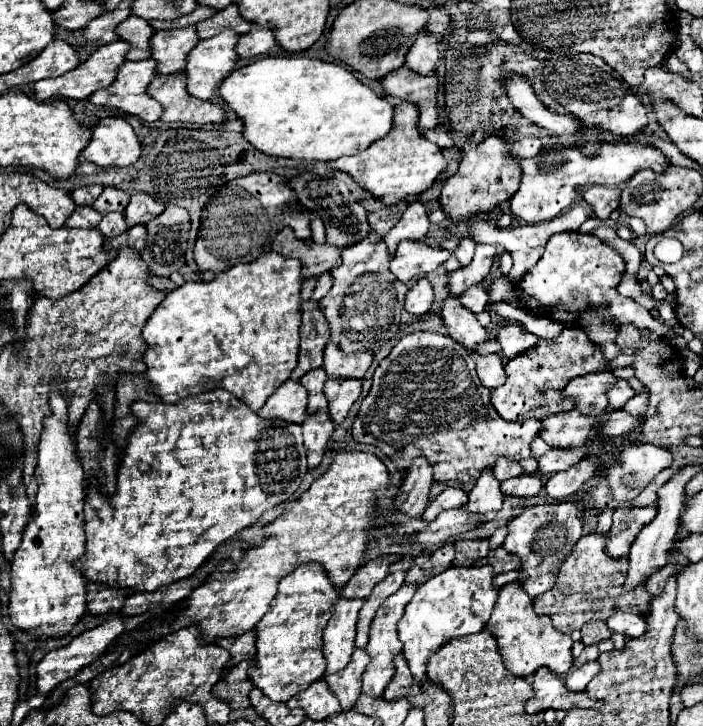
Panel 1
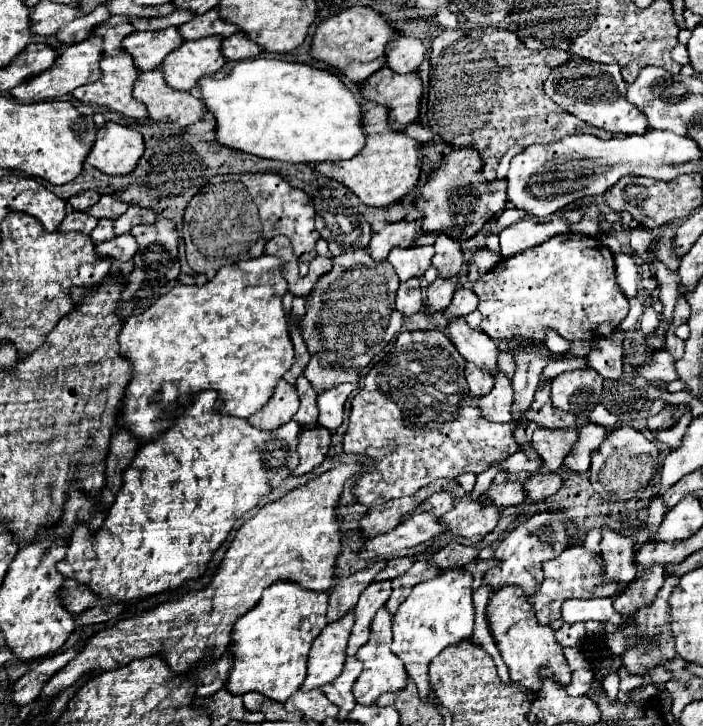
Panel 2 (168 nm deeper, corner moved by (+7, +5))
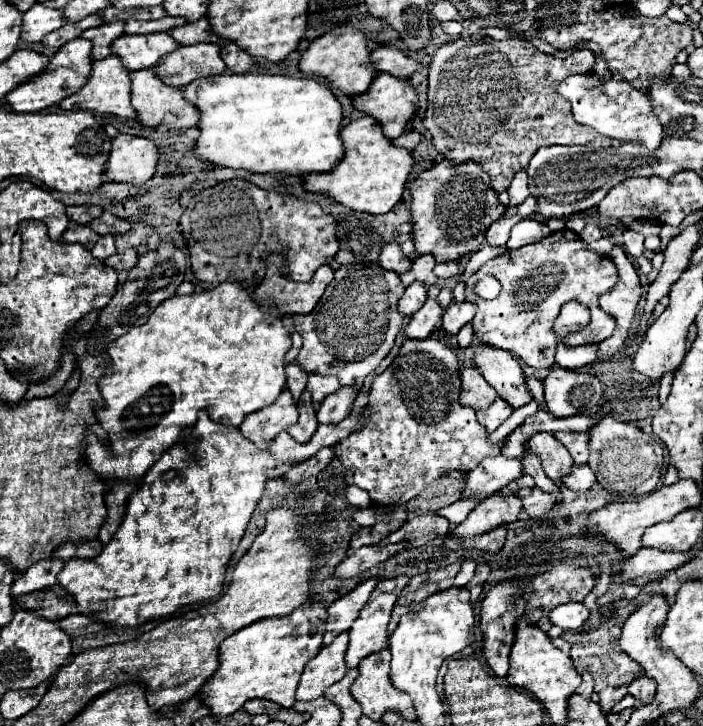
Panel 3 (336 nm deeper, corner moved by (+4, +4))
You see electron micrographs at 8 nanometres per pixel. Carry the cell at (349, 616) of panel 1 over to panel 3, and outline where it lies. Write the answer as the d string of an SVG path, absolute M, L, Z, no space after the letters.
M345 631L339 637L335 637L331 645L325 645L317 653L317 657L305 665L297 689L297 699L313 701L321 697L329 685L333 685L337 679L341 679L347 673L347 665L345 665L347 641L349 641L349 633Z

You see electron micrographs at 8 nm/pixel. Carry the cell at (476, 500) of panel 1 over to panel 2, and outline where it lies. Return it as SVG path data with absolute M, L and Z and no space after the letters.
M466 494L446 516L442 516L442 526L446 526L454 536L464 536L472 542L480 542L498 524L500 510L494 506L482 506L480 500L472 500Z

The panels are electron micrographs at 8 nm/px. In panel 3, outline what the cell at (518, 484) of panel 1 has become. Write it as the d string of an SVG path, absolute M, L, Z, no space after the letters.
M495 493L483 499L469 513L469 517L453 529L453 535L455 537L473 537L489 529L495 529L497 525L517 521L517 515L521 509L523 509L523 503L517 493L507 493L507 495Z

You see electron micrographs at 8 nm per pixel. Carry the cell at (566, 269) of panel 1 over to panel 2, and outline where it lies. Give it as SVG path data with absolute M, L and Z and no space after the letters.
M558 234L544 244L528 248L516 256L500 260L490 272L478 278L472 286L482 314L480 330L492 340L520 340L528 344L544 344L546 330L558 332L566 340L598 340L610 336L628 314L628 298L616 284L616 268L612 252L596 238L584 234Z

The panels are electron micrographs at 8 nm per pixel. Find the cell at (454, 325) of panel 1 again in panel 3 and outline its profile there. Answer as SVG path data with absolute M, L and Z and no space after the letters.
M477 343L473 345L473 361L485 381L495 387L499 397L505 399L513 409L533 399L525 387L525 375L519 363L511 353L505 353L505 349Z

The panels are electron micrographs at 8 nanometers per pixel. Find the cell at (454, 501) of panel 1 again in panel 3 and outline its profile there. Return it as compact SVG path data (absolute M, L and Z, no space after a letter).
M427 511L427 513L415 515L409 521L405 521L401 525L401 529L393 531L381 543L409 541L409 547L421 547L421 545L433 541L435 537L441 537L441 535L449 533L449 527L451 527L451 523L445 517L441 517L441 515L433 513L433 511Z

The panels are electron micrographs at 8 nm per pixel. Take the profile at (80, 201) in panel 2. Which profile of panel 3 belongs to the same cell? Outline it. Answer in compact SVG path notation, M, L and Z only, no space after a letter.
M71 205L71 207L67 207L67 217L81 225L89 223L91 219L99 217L101 213L103 213L101 205Z

